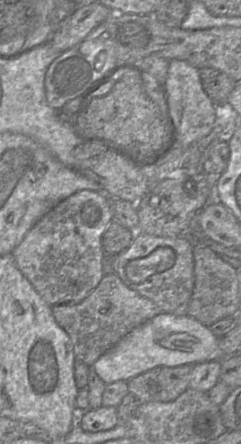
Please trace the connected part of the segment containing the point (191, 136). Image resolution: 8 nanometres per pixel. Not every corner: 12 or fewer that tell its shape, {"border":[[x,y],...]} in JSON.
{"border":[[170,60],[162,88],[175,147],[213,130],[219,107],[198,68]]}

